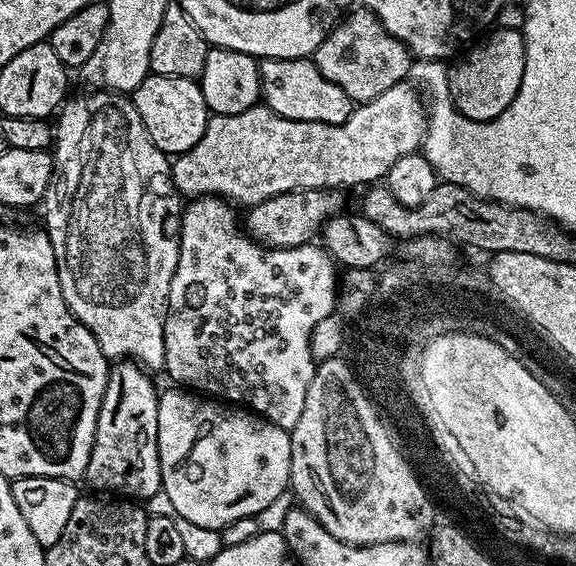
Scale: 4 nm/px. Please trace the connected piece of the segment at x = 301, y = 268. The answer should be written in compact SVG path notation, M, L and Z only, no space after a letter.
M195 197L182 210L182 226L178 232L176 275L172 275L172 287L168 295L170 306L166 309L164 323L166 356L164 373L174 380L171 382L175 386L197 391L199 394L209 395L211 398L221 399L238 407L245 407L249 412L271 421L276 427L289 431L296 427L296 419L300 419L300 411L304 411L304 399L308 395L308 387L312 383L312 375L316 368L316 359L310 350L310 336L316 323L333 314L336 309L334 304L337 306L340 301L340 269L325 248L314 243L301 245L295 249L266 249L262 245L257 245L244 232L239 214L237 217L234 212L236 212L235 206L221 197Z

